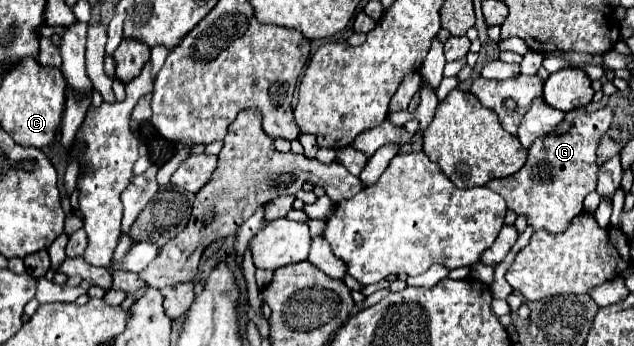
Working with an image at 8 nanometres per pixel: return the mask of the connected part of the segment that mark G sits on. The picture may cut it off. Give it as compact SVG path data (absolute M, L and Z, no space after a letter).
M610 107L596 109L592 113L574 109L564 115L564 121L544 137L538 137L530 151L526 165L504 179L494 179L488 187L502 195L508 209L516 215L526 215L528 225L534 231L546 229L550 233L562 233L570 221L582 213L582 201L596 189L598 163L596 149L600 137L610 129L614 111Z

